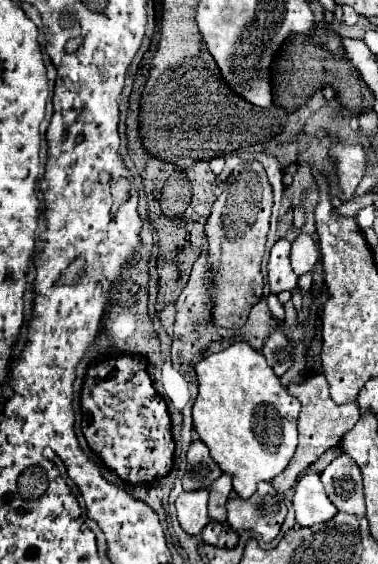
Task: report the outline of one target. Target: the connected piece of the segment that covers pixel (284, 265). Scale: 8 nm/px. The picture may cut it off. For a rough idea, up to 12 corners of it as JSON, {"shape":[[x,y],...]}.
{"shape":[[290,242],[272,246],[268,260],[270,292],[294,290]]}

